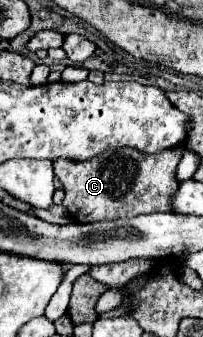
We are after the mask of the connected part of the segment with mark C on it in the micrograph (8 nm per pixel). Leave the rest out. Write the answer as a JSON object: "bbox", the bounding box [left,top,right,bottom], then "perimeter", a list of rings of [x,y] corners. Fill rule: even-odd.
{"bbox":[55,146,183,222],"perimeter":[[[183,146],[163,150],[157,154],[145,154],[135,148],[119,148],[105,150],[103,154],[85,160],[55,160],[55,176],[61,180],[65,188],[63,206],[67,214],[75,222],[99,222],[111,218],[131,218],[139,214],[167,212],[167,204],[171,202],[171,192],[179,188],[175,180],[177,164],[183,156]]]}

